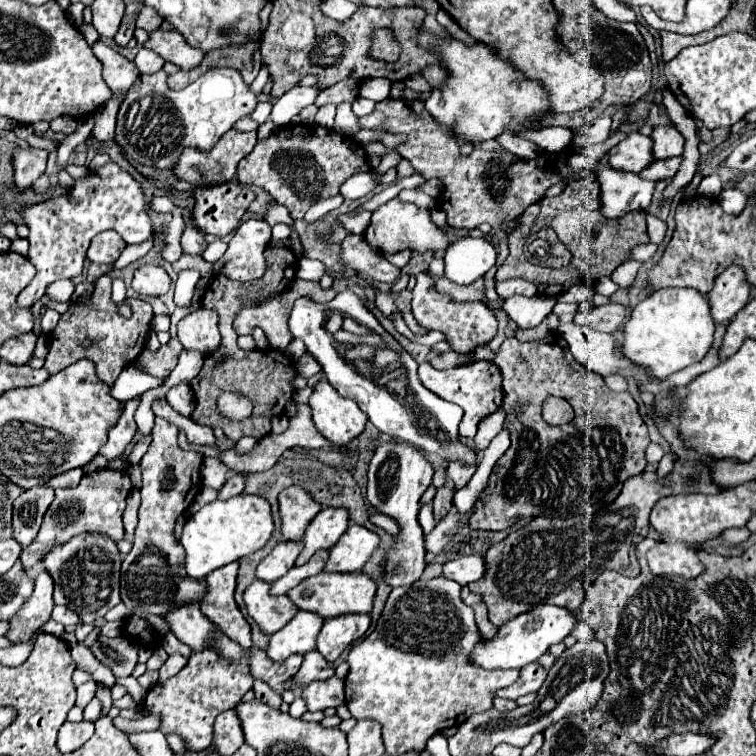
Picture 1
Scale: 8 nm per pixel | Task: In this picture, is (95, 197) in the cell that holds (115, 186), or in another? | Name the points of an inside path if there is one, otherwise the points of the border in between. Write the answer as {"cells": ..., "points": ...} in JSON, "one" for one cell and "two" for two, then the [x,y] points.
{"cells":"one","points":[[103,188]]}

